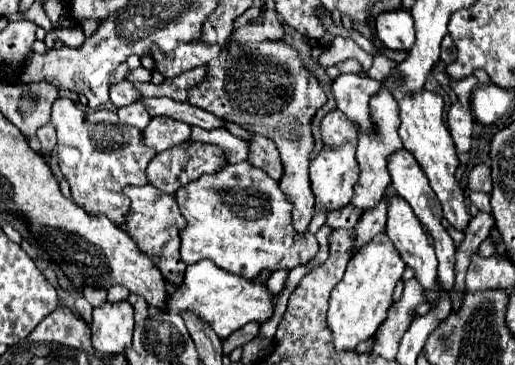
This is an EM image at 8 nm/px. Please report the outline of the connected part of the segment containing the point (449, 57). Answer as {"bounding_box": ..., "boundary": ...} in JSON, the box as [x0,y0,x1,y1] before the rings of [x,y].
{"bounding_box":[440,33,457,65],"boundary":[[[448,33],[445,38],[443,38],[441,43],[441,55],[440,59],[446,64],[449,65],[453,63],[457,59],[457,49],[453,42],[453,39],[450,38],[450,34]]]}

